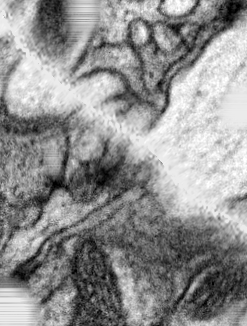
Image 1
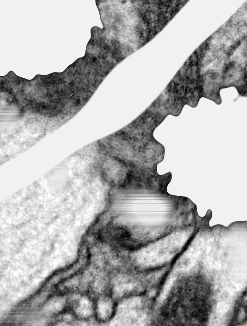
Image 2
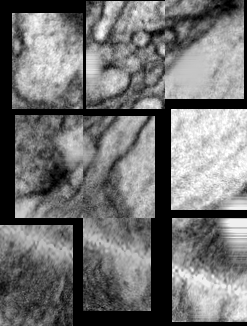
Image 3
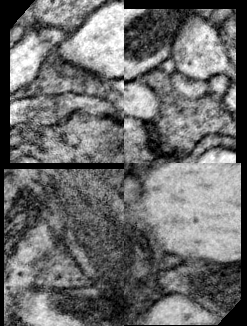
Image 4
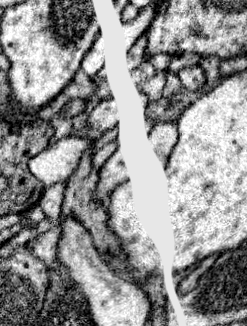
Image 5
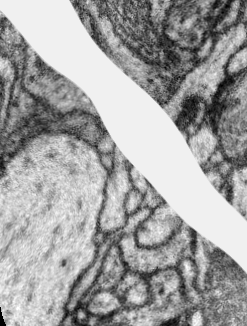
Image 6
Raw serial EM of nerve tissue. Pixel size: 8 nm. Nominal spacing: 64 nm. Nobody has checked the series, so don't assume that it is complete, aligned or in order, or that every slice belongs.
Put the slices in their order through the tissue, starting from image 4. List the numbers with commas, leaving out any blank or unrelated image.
4, 2, 1, 6, 3, 5

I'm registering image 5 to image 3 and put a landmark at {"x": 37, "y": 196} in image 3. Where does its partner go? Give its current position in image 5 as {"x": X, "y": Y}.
{"x": 11, "y": 217}

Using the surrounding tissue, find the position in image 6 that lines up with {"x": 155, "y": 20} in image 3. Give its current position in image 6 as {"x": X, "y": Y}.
{"x": 126, "y": 320}

